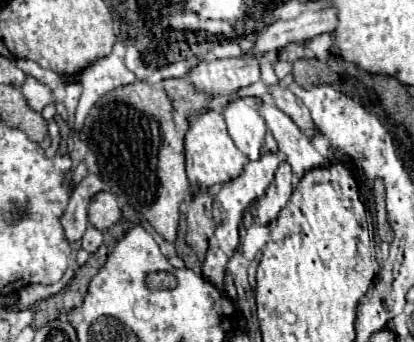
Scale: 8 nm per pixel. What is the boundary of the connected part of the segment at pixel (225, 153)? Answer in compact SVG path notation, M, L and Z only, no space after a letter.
M206 110L190 118L190 128L186 132L184 146L186 146L188 178L192 185L200 186L200 188L212 188L216 184L224 184L236 178L236 174L240 174L240 170L244 168L244 162L248 162L248 158L236 148L236 144L228 136L222 114L214 110Z

